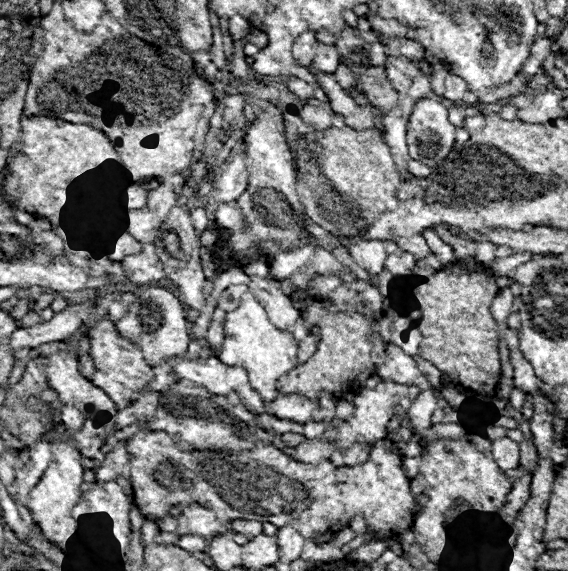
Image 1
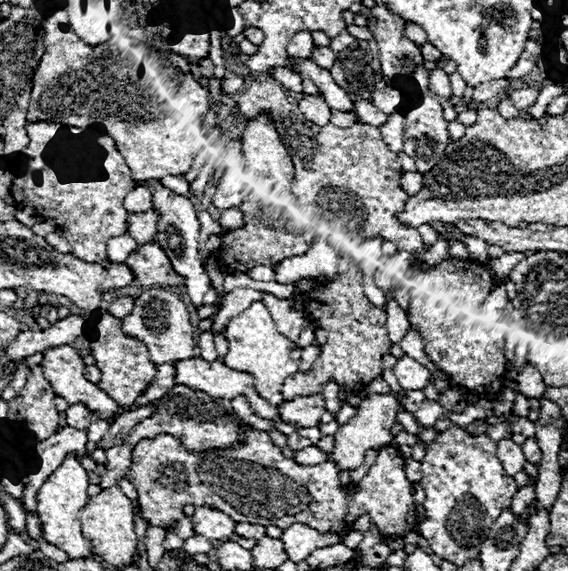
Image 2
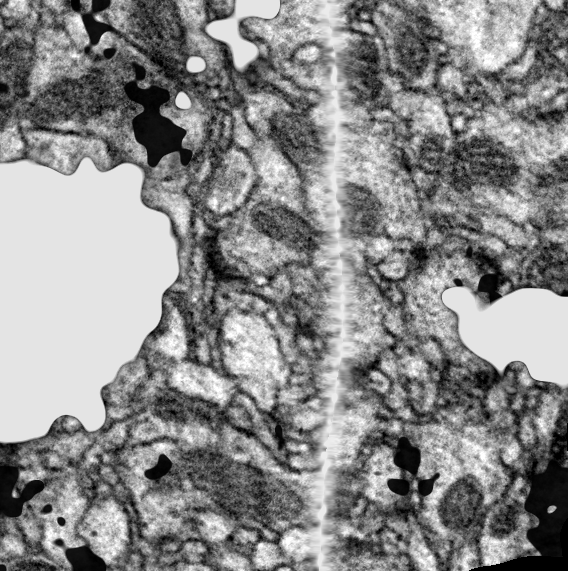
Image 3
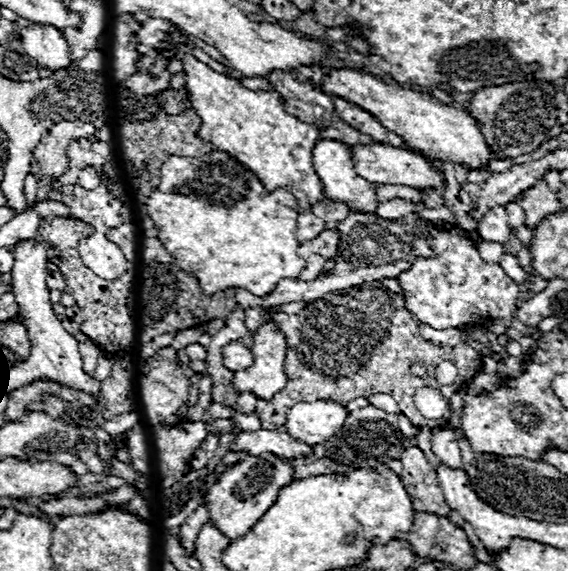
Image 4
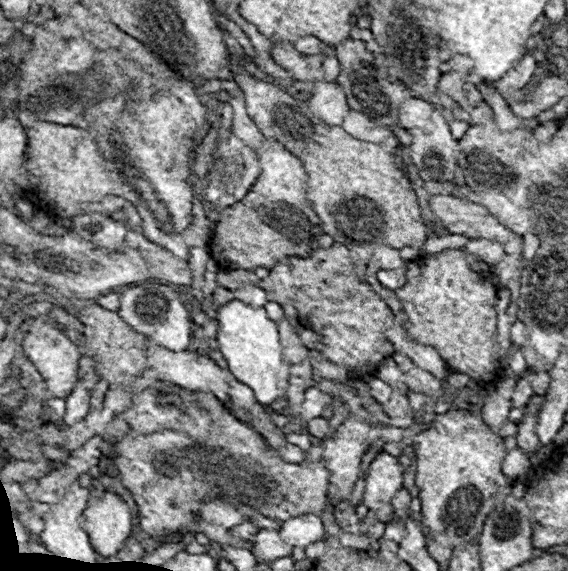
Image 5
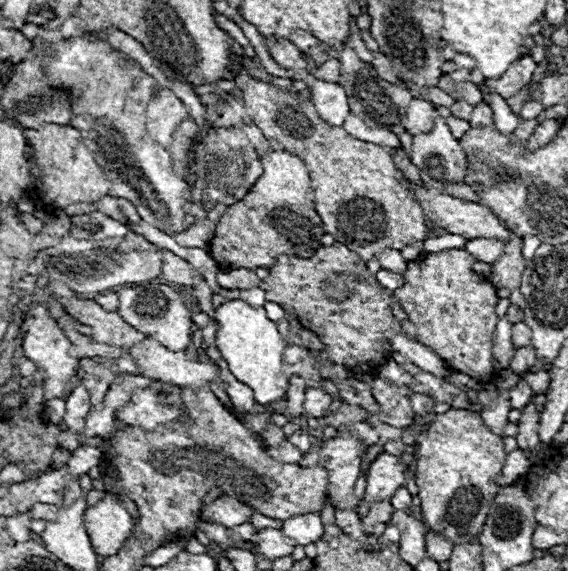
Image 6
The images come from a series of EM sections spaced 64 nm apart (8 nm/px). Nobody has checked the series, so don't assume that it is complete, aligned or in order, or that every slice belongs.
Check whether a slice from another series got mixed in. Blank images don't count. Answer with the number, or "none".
4

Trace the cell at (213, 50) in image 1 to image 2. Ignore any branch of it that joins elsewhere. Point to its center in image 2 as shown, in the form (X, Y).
(216, 55)

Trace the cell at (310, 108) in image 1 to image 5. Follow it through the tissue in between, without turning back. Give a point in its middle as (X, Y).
(329, 104)

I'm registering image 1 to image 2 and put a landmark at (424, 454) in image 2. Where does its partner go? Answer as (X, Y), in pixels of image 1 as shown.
(419, 451)

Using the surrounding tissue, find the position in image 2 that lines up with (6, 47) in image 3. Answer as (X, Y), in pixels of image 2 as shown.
(11, 42)

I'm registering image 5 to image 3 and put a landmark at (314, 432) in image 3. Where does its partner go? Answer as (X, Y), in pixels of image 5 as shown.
(311, 424)

